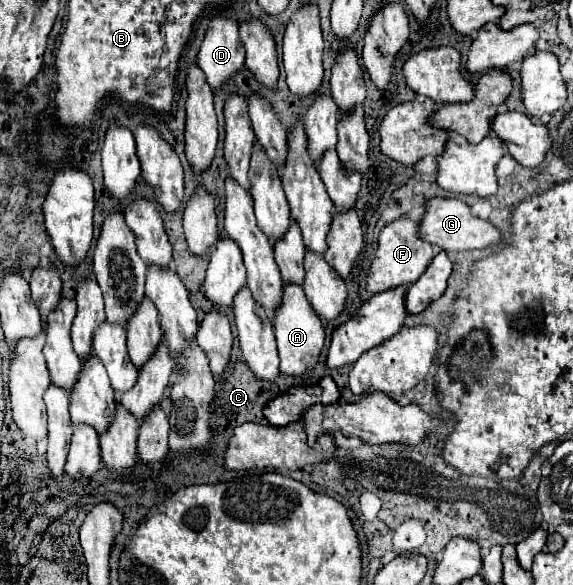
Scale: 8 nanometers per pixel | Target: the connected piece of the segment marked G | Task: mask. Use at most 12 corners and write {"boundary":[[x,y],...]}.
{"boundary":[[431,198],[419,236],[445,252],[501,242],[457,198]]}

